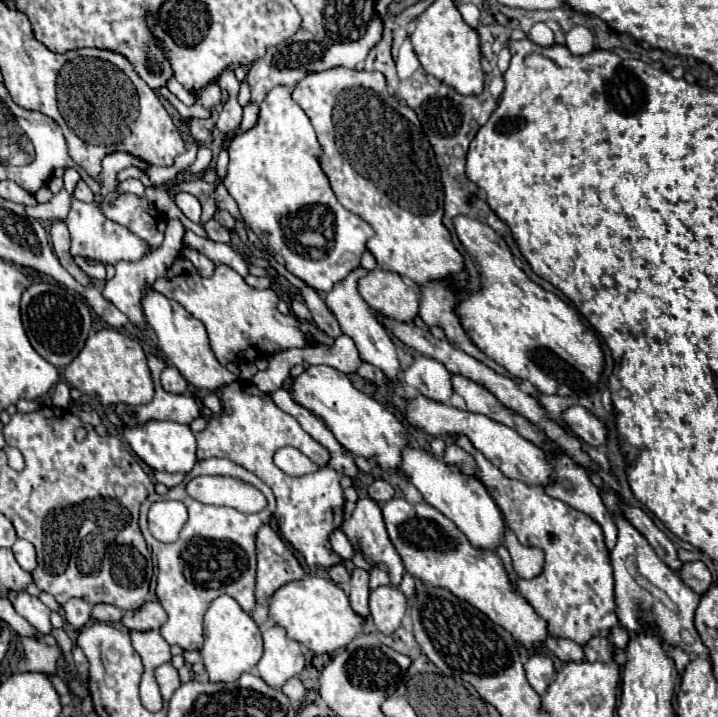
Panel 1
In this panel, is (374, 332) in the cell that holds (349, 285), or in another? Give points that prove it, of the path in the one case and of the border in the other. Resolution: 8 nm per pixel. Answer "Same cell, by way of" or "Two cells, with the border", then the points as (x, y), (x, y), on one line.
Same cell, by way of (359, 310)

